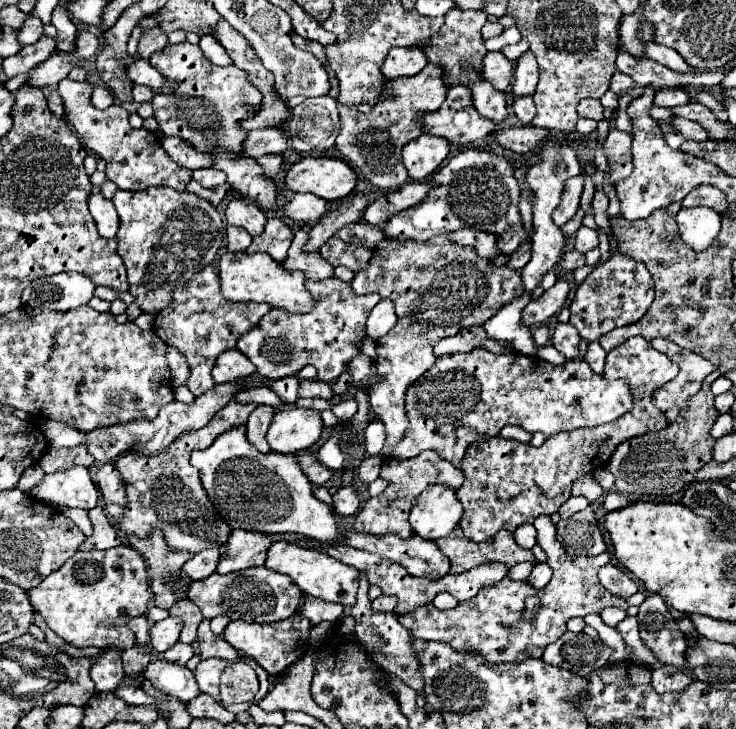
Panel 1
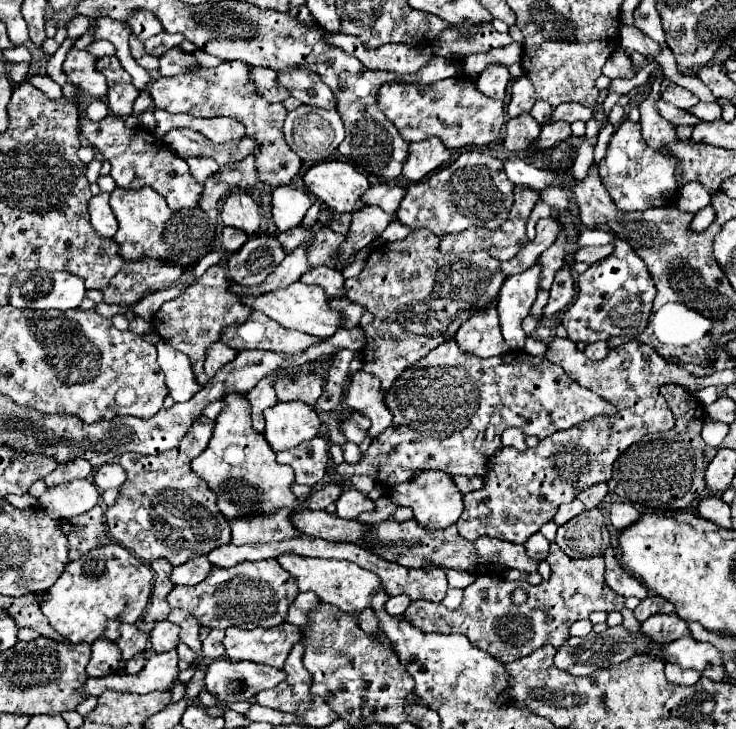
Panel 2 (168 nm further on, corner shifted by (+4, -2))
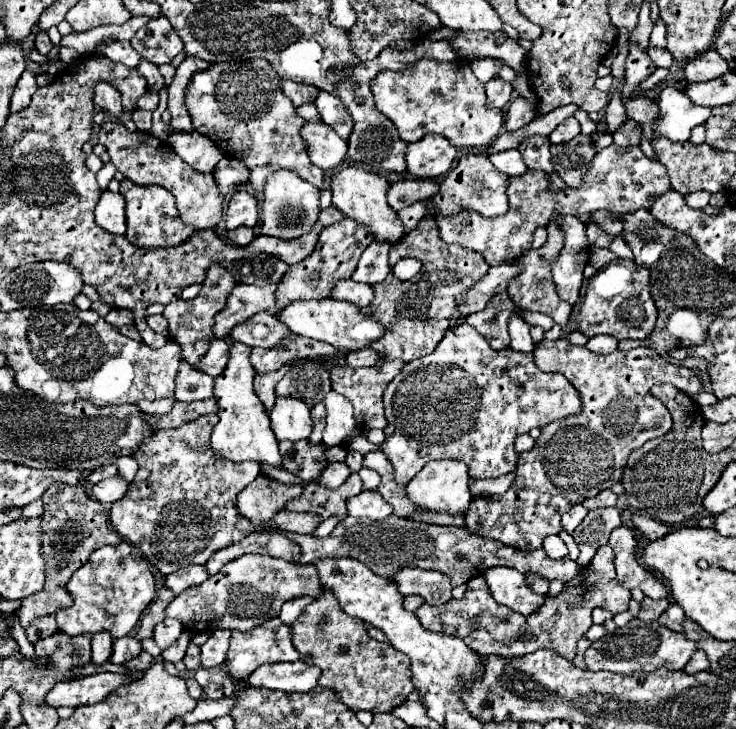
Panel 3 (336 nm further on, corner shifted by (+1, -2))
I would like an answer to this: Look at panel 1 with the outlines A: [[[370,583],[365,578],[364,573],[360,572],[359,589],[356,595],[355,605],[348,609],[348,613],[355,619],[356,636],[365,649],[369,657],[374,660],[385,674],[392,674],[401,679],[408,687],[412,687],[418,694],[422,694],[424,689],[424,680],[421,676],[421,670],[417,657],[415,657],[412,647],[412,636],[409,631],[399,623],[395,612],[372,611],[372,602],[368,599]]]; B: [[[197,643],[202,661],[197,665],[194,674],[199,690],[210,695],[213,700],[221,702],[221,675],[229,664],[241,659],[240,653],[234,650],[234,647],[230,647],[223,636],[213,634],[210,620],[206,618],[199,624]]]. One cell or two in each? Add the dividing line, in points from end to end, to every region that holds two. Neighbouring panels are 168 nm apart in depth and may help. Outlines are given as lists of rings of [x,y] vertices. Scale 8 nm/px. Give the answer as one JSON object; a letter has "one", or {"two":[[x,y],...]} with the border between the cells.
{"A":"one","B":{"two":[[202,660],[207,657],[217,656],[226,659],[230,663]]}}

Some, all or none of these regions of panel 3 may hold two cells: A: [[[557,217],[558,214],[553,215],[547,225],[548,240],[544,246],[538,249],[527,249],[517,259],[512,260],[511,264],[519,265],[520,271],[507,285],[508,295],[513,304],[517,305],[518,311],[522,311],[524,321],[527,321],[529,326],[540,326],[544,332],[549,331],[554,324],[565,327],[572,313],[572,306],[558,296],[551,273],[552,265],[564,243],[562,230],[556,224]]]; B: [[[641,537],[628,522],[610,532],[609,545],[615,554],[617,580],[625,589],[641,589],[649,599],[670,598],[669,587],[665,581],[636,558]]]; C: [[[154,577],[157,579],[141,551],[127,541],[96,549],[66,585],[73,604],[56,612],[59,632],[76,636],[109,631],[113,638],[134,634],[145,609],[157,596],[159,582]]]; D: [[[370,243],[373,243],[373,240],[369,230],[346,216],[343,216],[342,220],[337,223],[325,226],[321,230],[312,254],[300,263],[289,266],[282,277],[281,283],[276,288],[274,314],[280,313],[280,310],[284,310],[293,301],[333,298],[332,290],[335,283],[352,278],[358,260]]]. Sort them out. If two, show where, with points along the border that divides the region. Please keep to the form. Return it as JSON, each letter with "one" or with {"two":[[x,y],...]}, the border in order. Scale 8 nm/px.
{"A":{"two":[[522,311],[524,309],[544,312],[555,323]]},"B":"one","C":"one","D":"one"}

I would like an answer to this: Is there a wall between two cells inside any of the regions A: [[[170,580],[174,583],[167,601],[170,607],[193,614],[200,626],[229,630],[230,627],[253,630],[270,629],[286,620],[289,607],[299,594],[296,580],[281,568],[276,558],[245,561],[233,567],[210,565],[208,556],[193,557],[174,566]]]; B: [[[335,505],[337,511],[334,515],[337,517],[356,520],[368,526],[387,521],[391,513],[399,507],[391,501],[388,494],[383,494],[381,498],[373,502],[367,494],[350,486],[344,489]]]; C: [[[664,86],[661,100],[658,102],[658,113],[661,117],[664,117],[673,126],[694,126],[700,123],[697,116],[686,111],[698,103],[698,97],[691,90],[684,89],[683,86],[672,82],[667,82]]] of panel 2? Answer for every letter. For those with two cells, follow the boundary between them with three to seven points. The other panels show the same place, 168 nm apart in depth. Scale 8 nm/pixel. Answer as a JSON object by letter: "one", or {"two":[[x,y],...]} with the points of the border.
{"A":{"two":[[212,566],[206,576],[199,582],[191,585],[174,585]]},"B":{"two":[[374,502],[375,507],[372,510],[363,511],[354,519]]},"C":{"two":[[661,100],[673,106],[685,110]]}}

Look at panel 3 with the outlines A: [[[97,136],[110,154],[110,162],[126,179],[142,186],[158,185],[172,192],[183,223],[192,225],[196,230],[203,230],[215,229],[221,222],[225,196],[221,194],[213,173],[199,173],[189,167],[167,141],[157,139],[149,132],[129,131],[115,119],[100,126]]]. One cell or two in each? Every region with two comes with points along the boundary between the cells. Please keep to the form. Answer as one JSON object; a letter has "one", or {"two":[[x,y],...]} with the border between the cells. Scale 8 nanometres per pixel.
{"A":"one"}

